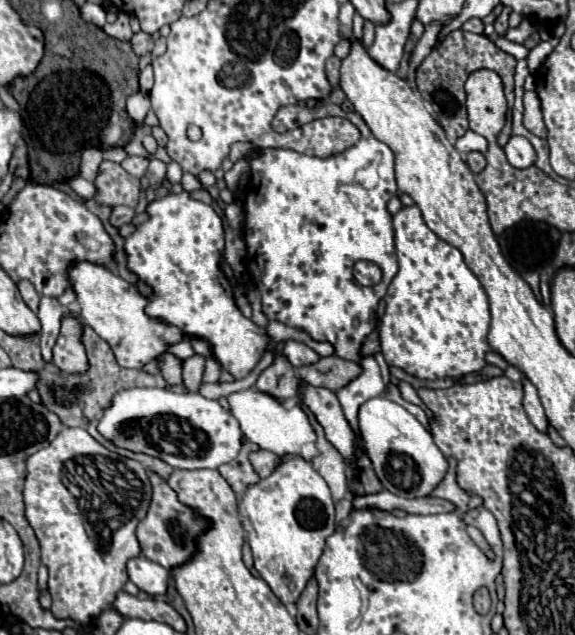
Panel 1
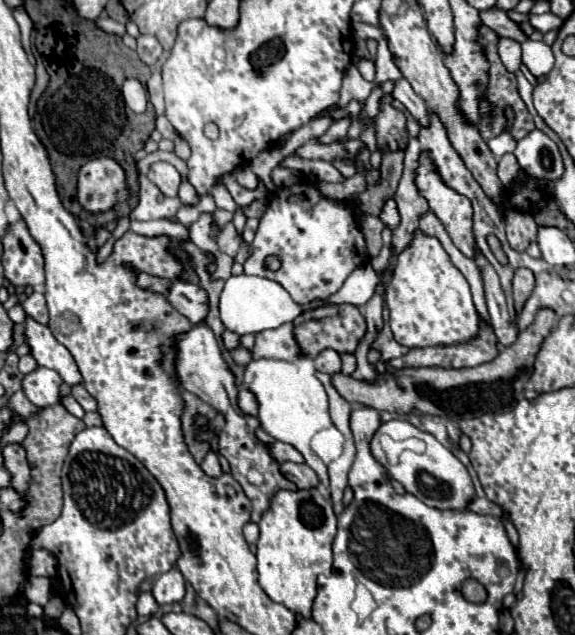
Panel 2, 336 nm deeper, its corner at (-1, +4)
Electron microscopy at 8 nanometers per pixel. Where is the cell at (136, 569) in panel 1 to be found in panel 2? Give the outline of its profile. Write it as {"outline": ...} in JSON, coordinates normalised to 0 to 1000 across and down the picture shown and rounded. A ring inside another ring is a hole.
{"outline":[[[308,893],[294,896],[290,902],[280,902],[266,912],[266,928],[263,928],[270,946],[277,953],[287,950],[304,950],[315,946],[322,937],[322,912]]]}

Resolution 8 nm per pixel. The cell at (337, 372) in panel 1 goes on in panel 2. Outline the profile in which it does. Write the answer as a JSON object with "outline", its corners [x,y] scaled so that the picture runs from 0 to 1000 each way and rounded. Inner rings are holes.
{"outline":[[[944,483],[934,490],[930,506],[923,515],[910,518],[903,524],[899,540],[889,546],[878,546],[864,565],[840,572],[833,578],[819,581],[770,581],[770,578],[739,578],[739,581],[690,581],[690,584],[670,584],[656,587],[656,597],[645,600],[624,600],[600,587],[583,587],[576,594],[579,609],[586,619],[610,631],[610,635],[631,635],[638,641],[649,641],[656,647],[677,647],[694,654],[711,654],[718,647],[729,647],[736,654],[757,654],[767,660],[816,660],[830,657],[850,647],[875,650],[889,647],[906,628],[910,628],[910,609],[923,594],[930,556],[937,553],[937,543],[955,528],[958,515],[969,509],[965,490]]]}

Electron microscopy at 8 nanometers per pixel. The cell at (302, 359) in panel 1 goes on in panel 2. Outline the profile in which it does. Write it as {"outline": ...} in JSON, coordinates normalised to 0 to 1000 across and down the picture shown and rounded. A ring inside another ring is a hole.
{"outline":[[[562,550],[548,565],[548,581],[558,584],[558,587],[590,587],[593,584],[593,565],[590,565],[590,556],[579,553],[579,550]]]}

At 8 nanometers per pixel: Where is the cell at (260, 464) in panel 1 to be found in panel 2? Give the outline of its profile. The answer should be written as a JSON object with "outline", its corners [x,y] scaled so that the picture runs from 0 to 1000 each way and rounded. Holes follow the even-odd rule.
{"outline":[[[489,729],[485,739],[489,739],[489,748],[496,754],[510,757],[520,770],[537,770],[537,767],[551,764],[548,742],[530,729],[523,729],[523,732],[517,732],[517,729]]]}

